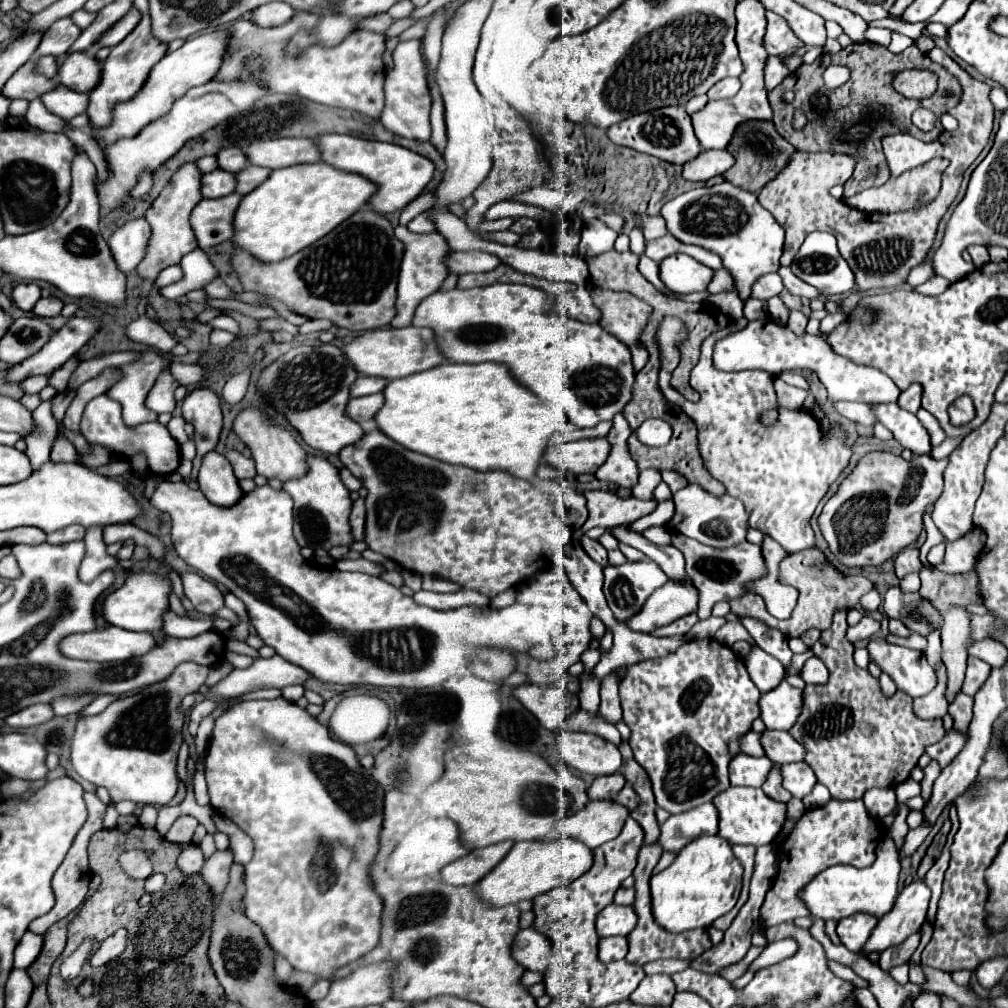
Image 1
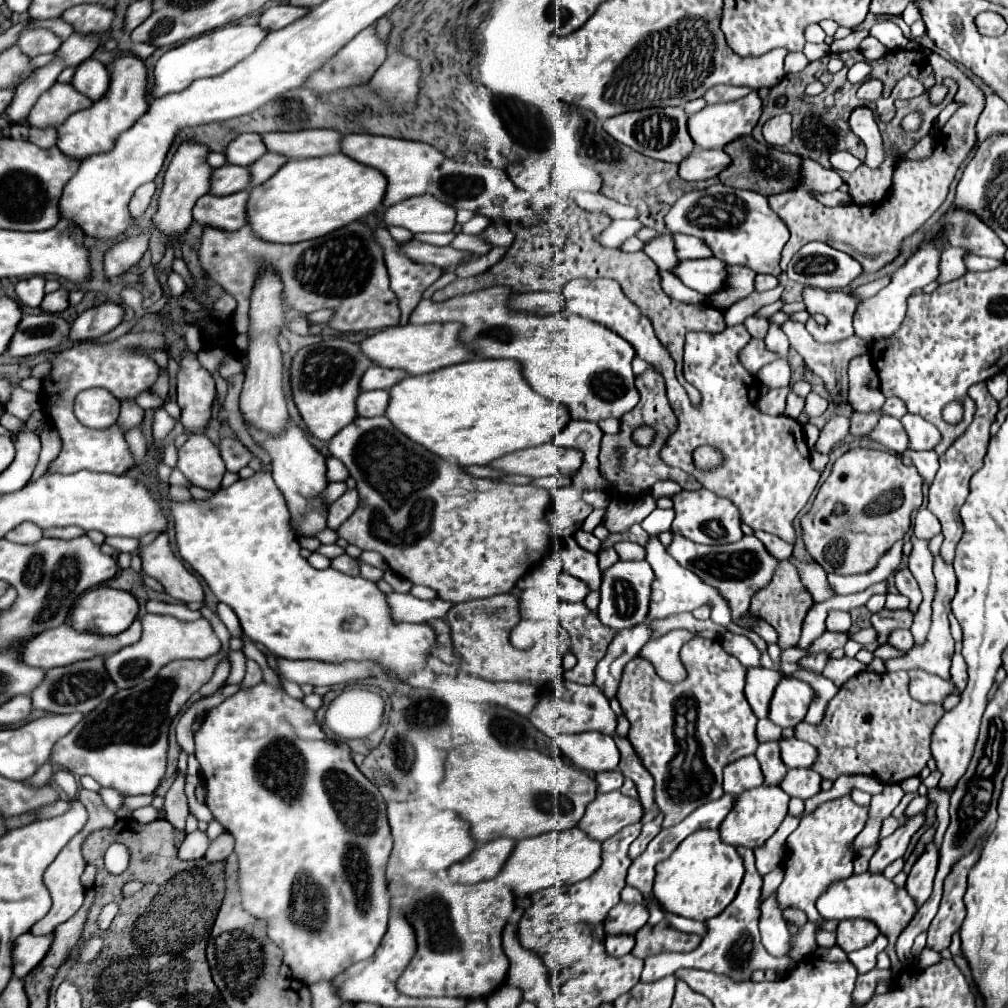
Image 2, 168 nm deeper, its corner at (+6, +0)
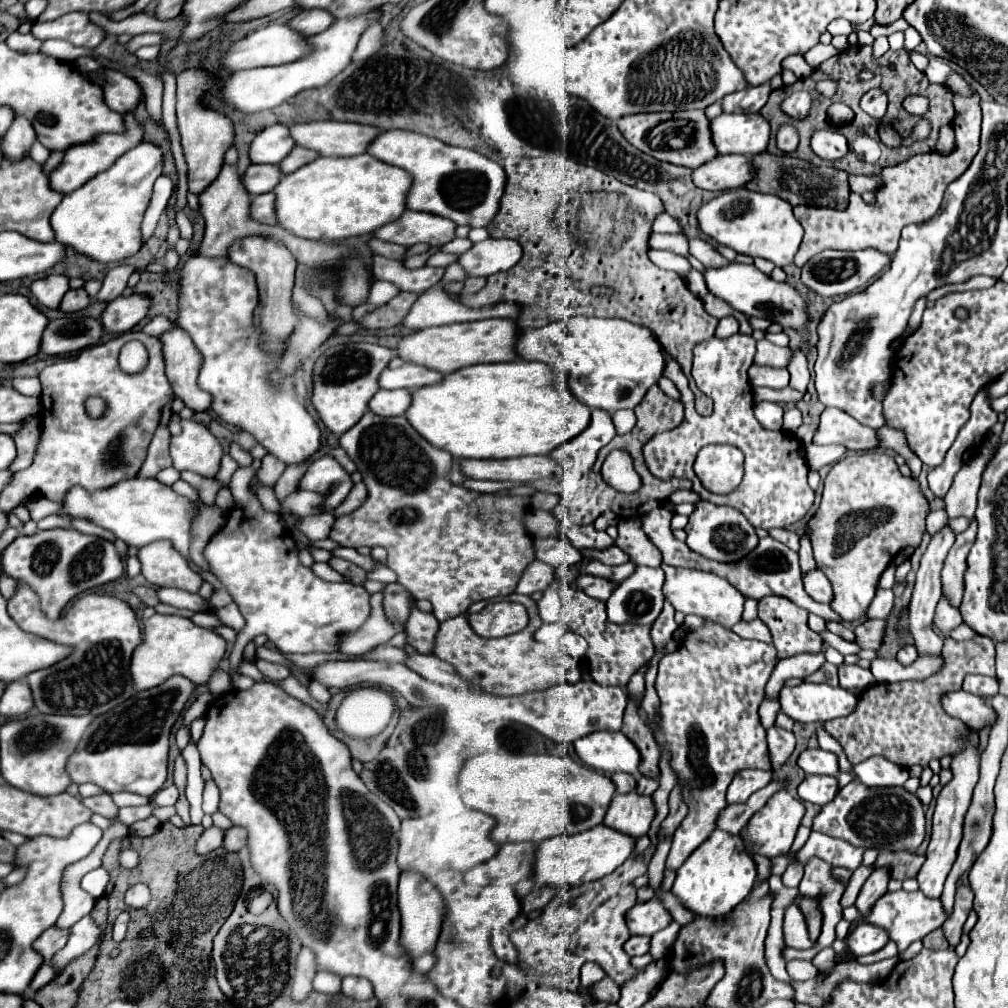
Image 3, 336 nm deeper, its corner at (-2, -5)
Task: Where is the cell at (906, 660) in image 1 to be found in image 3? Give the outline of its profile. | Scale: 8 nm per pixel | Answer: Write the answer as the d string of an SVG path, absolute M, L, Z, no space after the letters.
M952 691L942 695L942 707L950 717L958 717L968 727L982 729L984 725L994 723L994 709L986 705L978 695L966 691Z

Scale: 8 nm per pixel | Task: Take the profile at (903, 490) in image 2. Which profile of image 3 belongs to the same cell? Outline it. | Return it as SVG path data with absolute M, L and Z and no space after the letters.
M858 453L852 457L840 459L832 471L828 473L824 481L824 493L822 503L814 517L808 521L810 529L810 543L814 549L814 559L818 563L818 569L826 573L830 583L834 585L834 601L832 609L844 619L844 621L856 621L866 619L868 607L874 599L876 585L880 575L886 571L886 567L892 563L892 559L904 549L904 547L918 547L924 535L924 521L928 515L930 503L920 489L920 483L912 477L904 477L894 461L894 457L886 453Z

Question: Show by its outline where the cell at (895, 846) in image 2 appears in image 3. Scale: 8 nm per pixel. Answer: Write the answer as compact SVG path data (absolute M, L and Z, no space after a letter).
M888 865L872 871L872 875L866 879L866 883L856 899L856 907L860 909L860 913L868 913L870 907L874 905L874 901L878 897L882 897L882 893L886 893L888 881L890 881L890 867Z

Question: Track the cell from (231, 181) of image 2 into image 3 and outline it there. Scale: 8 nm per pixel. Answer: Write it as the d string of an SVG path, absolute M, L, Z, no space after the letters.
M250 165L242 177L242 185L250 195L272 191L280 181L278 165Z

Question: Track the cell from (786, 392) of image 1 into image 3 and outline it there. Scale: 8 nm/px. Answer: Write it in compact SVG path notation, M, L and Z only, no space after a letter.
M756 403L754 407L754 415L756 419L768 427L768 429L782 429L782 417L784 417L784 409L776 403Z

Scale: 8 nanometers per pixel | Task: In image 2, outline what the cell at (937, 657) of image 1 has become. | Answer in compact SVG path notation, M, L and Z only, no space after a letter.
M906 450L902 455L907 458L912 458L914 466L916 466L918 472L920 472L920 476L922 476L922 478L928 482L928 486L930 486L930 482L934 480L934 474L936 474L936 470L938 470L938 456L934 454L934 450Z

